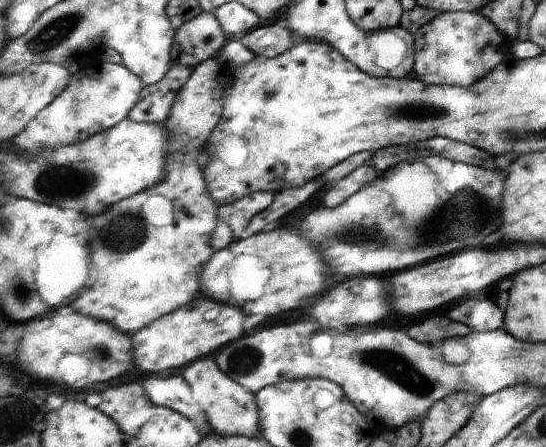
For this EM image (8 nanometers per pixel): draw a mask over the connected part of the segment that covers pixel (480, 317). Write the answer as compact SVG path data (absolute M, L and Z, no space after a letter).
M463 298L463 301L456 302L446 318L467 325L474 332L504 329L506 323L504 310L485 299Z

